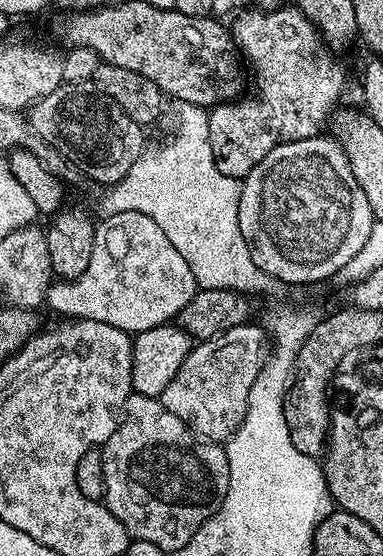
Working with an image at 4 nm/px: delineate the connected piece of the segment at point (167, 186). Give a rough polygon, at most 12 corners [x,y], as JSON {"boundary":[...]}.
{"boundary":[[207,107],[102,198],[152,216],[204,290],[266,294]]}

